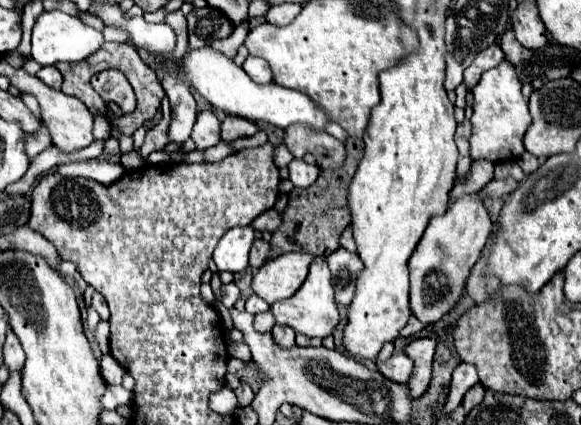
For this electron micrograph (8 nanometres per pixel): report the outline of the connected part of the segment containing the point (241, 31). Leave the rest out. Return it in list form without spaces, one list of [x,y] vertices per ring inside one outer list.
[[[242,22],[240,26],[236,26],[236,30],[234,30],[228,38],[224,38],[224,40],[220,40],[220,42],[212,42],[210,48],[222,52],[222,54],[228,56],[228,58],[234,58],[238,46],[246,40],[246,36],[248,36],[248,22]]]

